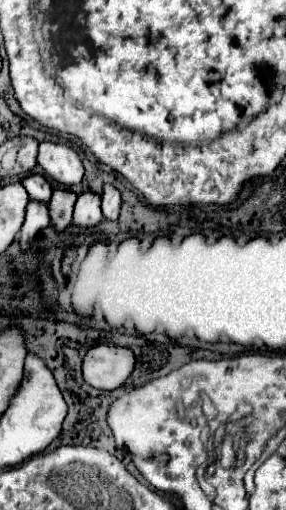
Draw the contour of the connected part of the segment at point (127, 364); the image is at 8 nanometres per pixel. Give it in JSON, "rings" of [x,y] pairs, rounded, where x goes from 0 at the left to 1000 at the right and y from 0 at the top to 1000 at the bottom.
{"rings":[[[343,675],[308,686],[287,729],[294,745],[350,765],[406,765],[441,753],[441,745],[469,729],[469,690],[427,678],[371,678]]]}

